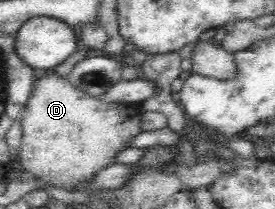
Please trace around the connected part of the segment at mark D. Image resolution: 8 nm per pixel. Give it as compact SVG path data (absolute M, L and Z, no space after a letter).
M53 69L41 71L20 114L22 145L19 162L22 169L29 170L37 179L71 191L76 185L91 179L99 170L114 164L116 154L128 148L127 142L141 132L139 124L143 114L139 103L111 103L101 96L91 96L79 90L68 77L57 75Z

